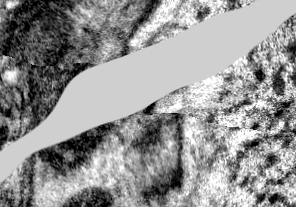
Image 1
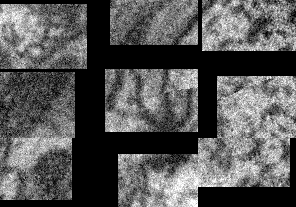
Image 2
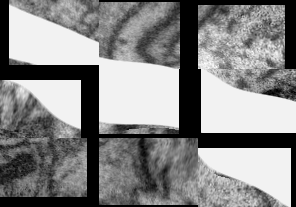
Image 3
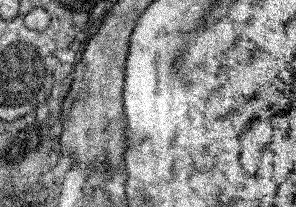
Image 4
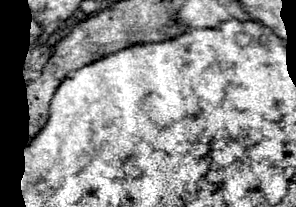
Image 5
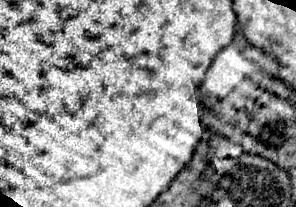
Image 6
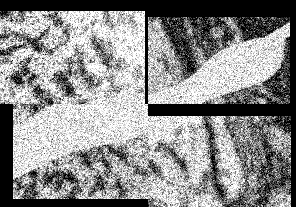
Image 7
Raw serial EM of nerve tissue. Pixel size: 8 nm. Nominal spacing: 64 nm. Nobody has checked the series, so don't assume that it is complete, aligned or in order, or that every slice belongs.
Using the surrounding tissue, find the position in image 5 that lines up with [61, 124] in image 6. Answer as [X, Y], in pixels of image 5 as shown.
[132, 175]

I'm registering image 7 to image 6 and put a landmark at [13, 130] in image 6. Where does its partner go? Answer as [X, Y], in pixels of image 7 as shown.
[17, 31]

